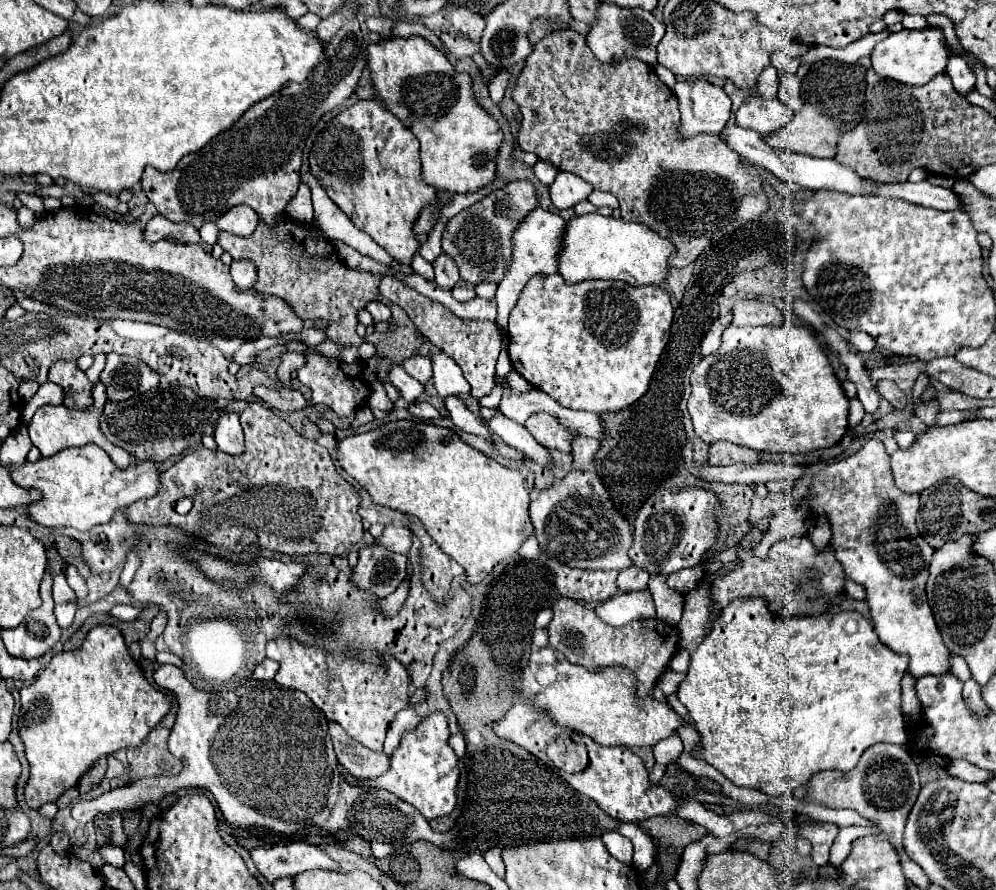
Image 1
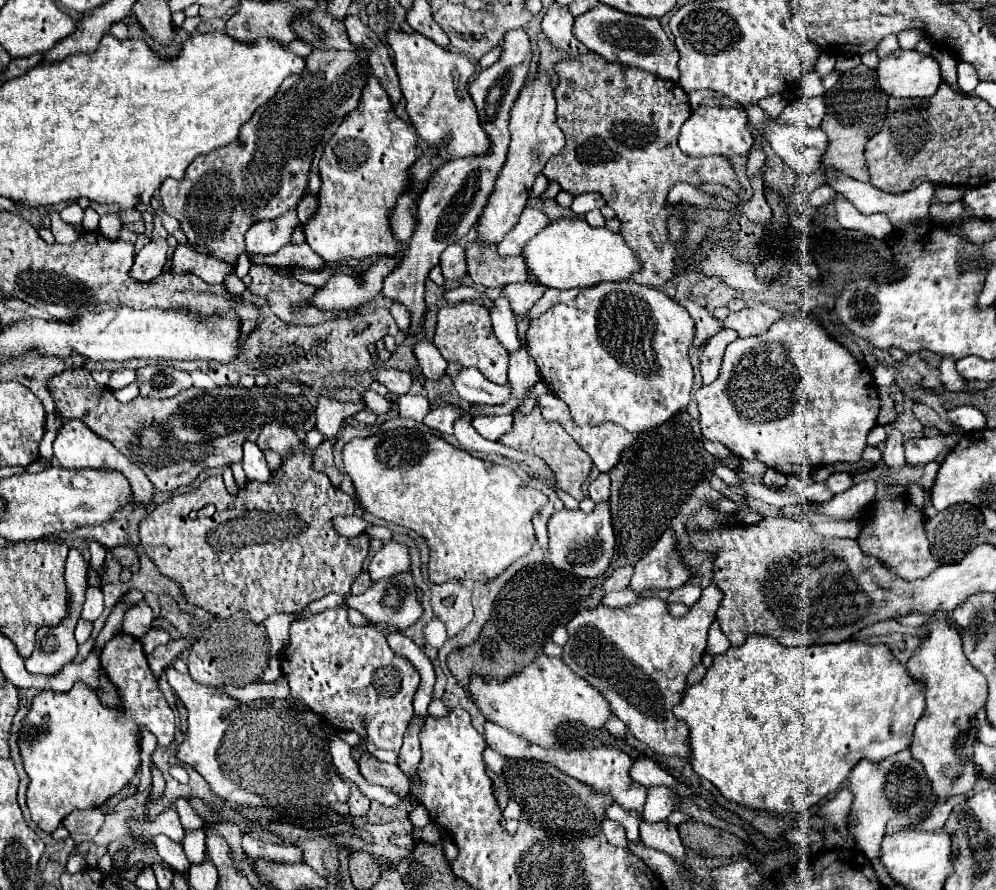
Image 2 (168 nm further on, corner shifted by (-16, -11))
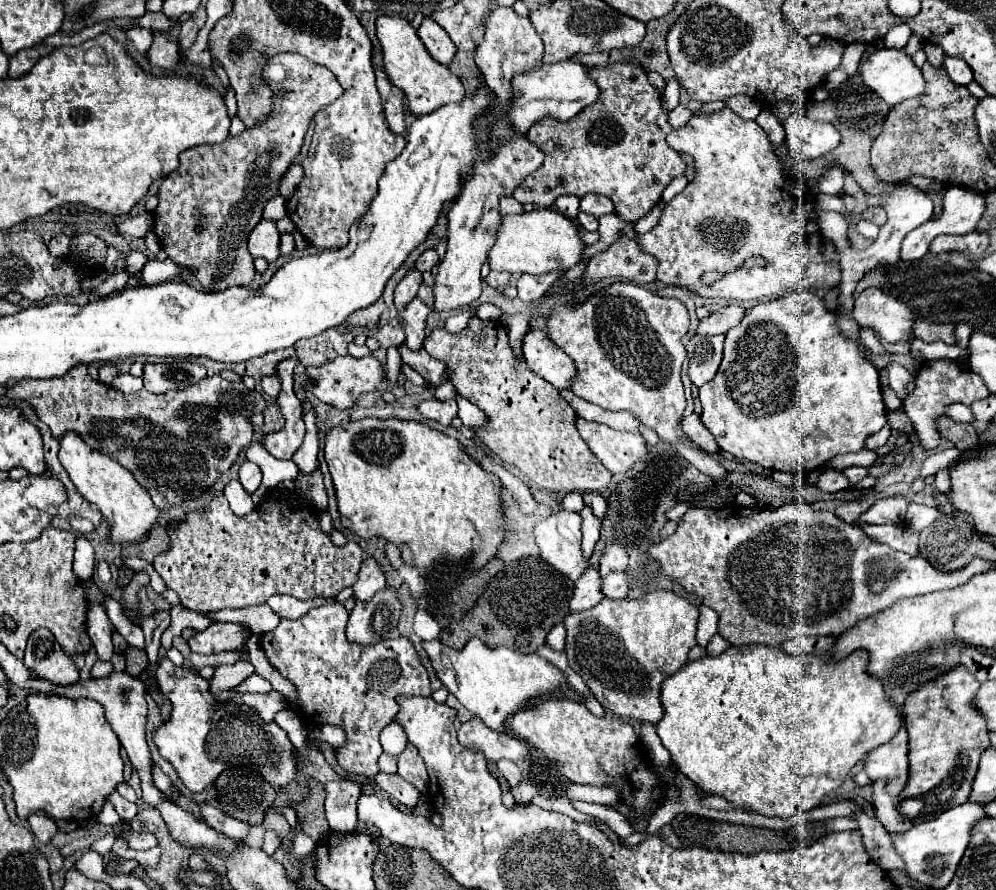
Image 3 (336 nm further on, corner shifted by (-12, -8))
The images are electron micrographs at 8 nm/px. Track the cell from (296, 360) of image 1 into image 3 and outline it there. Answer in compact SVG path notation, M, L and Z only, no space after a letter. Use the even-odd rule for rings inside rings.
M266 376L266 378L262 378L262 380L260 380L260 386L262 386L264 394L268 394L268 396L272 396L272 398L276 398L278 392L280 392L280 380L278 380L276 376Z

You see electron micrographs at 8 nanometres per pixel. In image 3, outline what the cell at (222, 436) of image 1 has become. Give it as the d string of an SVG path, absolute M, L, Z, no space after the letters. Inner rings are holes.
M246 460L244 464L242 464L242 468L240 468L240 484L242 484L242 488L248 492L248 494L252 494L258 486L260 486L260 480L262 480L262 472L260 472L260 468L254 464L254 462L250 462L250 460Z

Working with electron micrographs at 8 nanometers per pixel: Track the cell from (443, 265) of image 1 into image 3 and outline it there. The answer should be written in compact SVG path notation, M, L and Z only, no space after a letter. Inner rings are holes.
M432 248L432 250L426 250L426 252L422 252L422 256L416 260L416 268L418 268L420 272L426 272L426 270L434 268L438 262L440 262L440 258L438 258L436 250Z

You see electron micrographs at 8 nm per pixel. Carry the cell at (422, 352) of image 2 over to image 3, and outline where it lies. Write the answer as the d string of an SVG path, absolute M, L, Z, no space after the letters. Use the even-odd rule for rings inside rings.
M414 298L412 302L408 302L408 306L402 312L398 312L398 318L402 320L402 328L406 332L404 344L408 344L412 350L422 348L422 342L426 338L424 328L426 328L428 314L430 314L430 308L420 298Z

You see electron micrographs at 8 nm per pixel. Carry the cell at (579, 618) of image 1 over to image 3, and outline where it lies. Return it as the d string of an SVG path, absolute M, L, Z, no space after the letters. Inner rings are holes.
M656 590L642 598L632 600L604 598L594 608L568 614L564 618L564 626L568 630L566 656L570 666L582 676L584 684L596 694L596 698L602 702L604 708L608 708L620 718L636 722L648 720L656 724L664 714L660 704L660 684L662 680L668 678L668 674L676 674L688 662L688 652L690 648L696 646L696 624L698 624L698 608L670 590ZM622 644L624 650L634 658L622 658Z

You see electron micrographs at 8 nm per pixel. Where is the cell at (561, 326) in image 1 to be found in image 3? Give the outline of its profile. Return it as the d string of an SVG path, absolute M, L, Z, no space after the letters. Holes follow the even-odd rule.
M616 282L578 306L556 306L548 318L550 340L574 358L578 376L572 392L606 410L628 410L640 422L658 432L660 440L676 444L680 440L680 416L686 408L684 388L680 380L682 362L686 358L684 336L690 326L686 306L676 298L662 298L642 286Z

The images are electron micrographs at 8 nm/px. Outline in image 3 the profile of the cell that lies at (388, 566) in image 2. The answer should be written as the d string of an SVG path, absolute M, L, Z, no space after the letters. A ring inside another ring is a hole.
M368 558L362 562L362 568L358 572L358 580L354 582L352 598L360 602L368 602L378 590L386 586L386 578L382 568L376 564L374 558Z

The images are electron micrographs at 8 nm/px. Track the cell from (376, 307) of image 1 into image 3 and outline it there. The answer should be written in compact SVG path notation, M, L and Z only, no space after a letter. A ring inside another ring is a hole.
M416 268L410 270L410 272L398 282L396 292L394 292L394 304L396 304L398 310L404 310L404 306L406 306L412 298L416 298L416 292L418 292L420 284L422 284L422 272L418 272Z

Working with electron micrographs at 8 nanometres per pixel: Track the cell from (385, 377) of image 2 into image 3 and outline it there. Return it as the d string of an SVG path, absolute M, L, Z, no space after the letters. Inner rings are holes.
M340 356L332 362L326 362L324 366L306 368L304 372L304 386L324 404L334 406L338 410L348 410L356 406L356 400L362 392L372 392L382 384L382 366L374 356L354 358L354 356Z

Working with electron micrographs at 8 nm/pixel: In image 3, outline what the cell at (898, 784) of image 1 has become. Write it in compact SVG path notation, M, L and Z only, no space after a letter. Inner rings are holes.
M902 726L890 742L874 748L864 762L864 770L870 774L872 780L878 778L888 780L890 794L898 794L908 780L906 744L908 744L908 732L906 726Z

